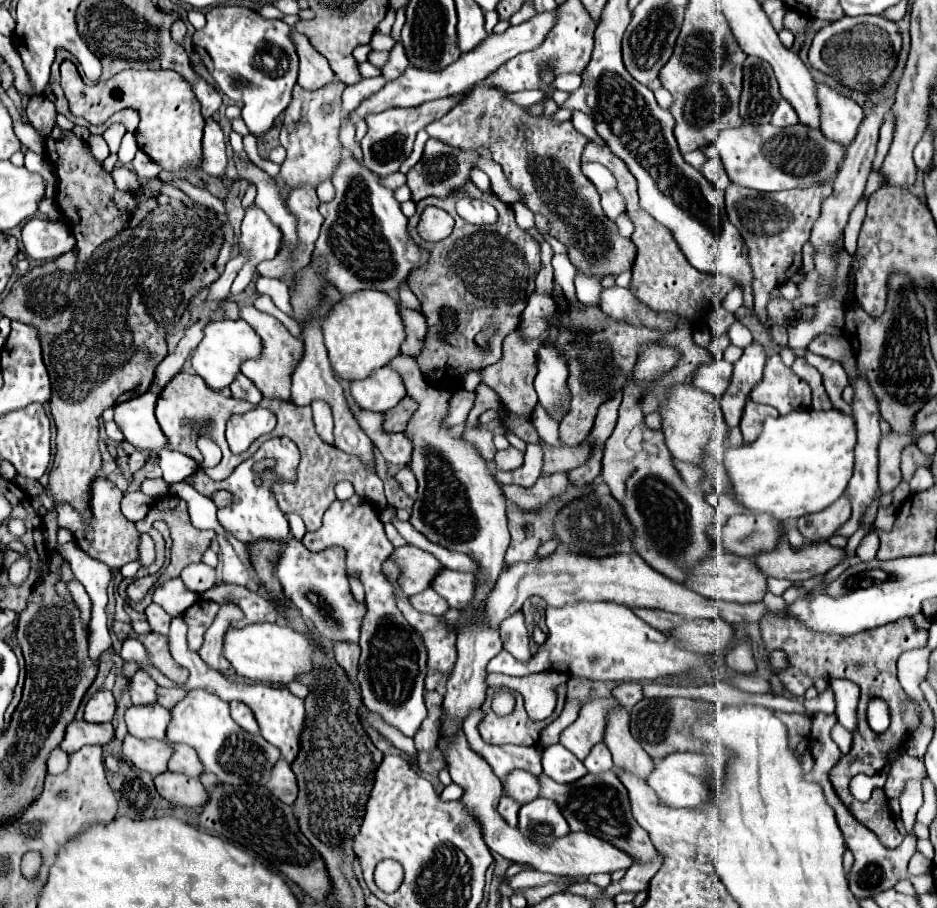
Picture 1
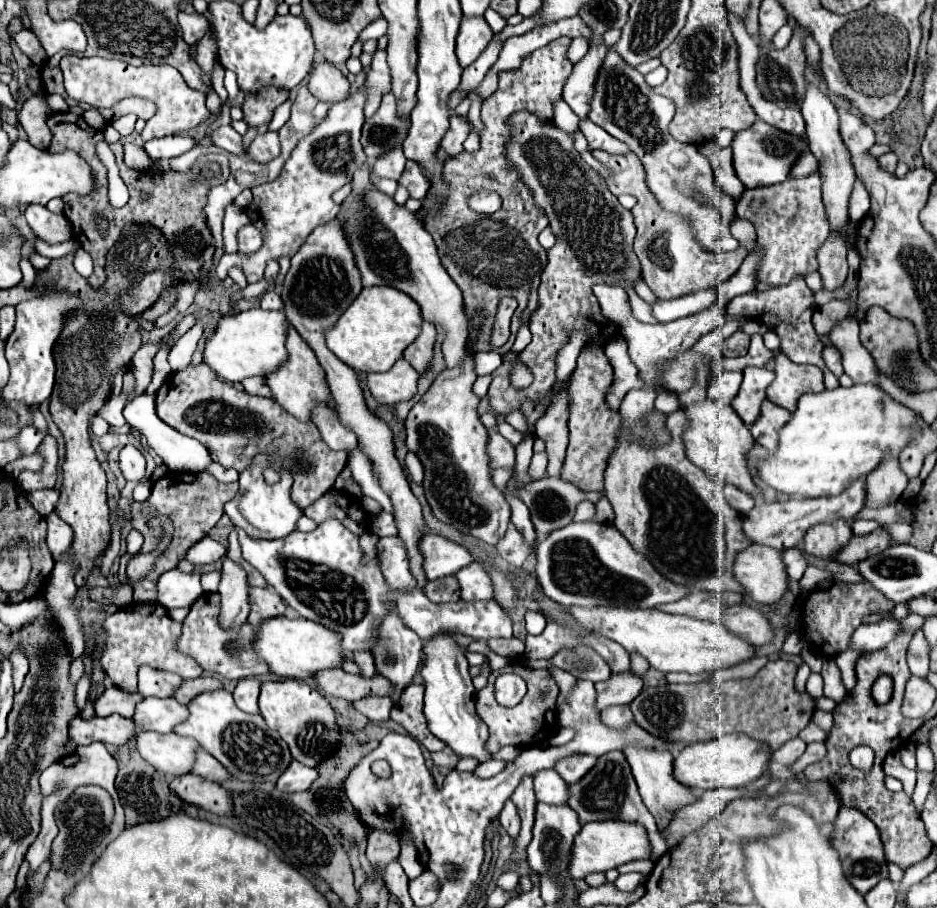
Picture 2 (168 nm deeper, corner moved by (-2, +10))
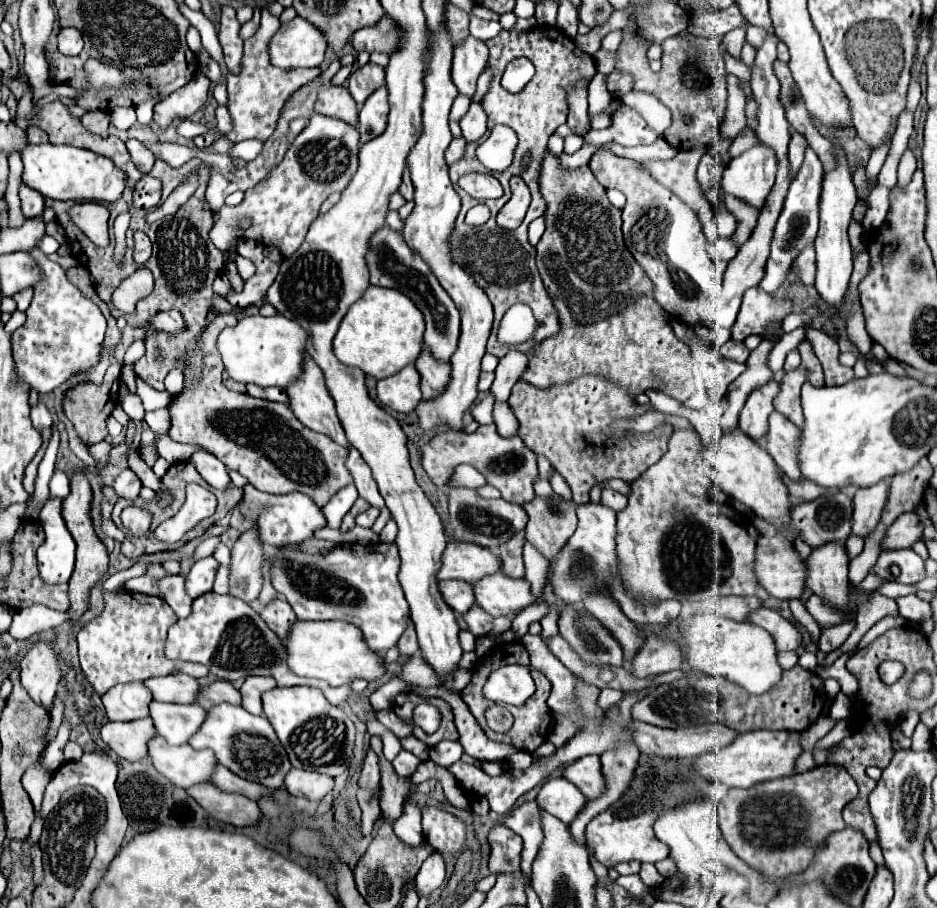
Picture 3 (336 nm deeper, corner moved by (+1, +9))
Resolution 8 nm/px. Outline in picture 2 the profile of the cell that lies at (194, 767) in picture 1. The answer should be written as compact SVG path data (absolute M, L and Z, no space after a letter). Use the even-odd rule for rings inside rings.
M198 748L192 772L206 780L212 780L212 782L222 782L222 780L230 778L226 768L222 768L222 764L218 764L218 760L214 760L214 756L210 756L204 748Z

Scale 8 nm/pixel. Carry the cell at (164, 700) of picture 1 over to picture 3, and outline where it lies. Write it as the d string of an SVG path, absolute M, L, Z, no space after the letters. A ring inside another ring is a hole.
M215 679L209 685L205 685L197 697L197 703L205 709L211 709L219 703L231 703L231 705L241 705L241 693L229 683Z

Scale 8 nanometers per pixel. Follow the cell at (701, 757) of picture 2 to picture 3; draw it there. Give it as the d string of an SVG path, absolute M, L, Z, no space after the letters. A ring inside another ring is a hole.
M749 731L741 733L729 747L723 747L719 751L709 751L701 757L697 757L693 763L697 771L711 779L719 781L727 787L741 787L749 789L757 783L789 777L795 775L797 759L801 757L801 733L783 733L783 731Z

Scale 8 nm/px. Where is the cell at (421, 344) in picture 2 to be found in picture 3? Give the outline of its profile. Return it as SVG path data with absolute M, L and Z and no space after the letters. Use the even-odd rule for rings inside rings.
M425 349L415 361L415 367L421 375L423 401L429 401L431 397L439 397L439 393L443 393L443 389L447 387L447 381L451 379L451 365L435 361L431 353Z

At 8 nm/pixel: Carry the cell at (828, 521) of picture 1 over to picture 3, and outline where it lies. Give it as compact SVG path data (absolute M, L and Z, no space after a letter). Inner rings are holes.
M827 543L813 549L807 559L807 589L827 601L831 607L849 613L849 579L847 551L839 543Z

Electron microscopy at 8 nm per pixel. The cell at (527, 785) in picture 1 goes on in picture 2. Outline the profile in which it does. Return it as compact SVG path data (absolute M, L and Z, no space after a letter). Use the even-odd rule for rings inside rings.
M556 770L536 772L534 792L536 792L536 800L546 804L566 804L568 800L568 784L560 778Z

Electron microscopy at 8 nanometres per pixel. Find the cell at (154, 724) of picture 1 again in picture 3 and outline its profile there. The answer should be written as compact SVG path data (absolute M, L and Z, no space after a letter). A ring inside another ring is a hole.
M151 703L151 719L161 737L171 745L183 745L199 725L207 719L207 711L201 705L173 705L173 703Z

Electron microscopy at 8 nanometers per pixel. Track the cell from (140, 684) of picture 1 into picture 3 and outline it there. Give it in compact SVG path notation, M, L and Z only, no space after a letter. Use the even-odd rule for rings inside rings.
M171 673L165 677L147 679L145 685L153 691L155 701L165 703L195 703L195 697L199 695L199 681L191 675L183 673Z

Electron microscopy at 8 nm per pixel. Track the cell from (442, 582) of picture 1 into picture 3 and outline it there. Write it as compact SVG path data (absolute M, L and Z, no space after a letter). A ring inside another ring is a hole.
M495 573L473 583L473 591L477 603L493 617L519 613L535 603L531 589L527 589L527 581L511 579L503 573Z

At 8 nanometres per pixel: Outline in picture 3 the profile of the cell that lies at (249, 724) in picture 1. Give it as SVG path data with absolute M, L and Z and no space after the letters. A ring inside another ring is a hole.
M247 677L241 695L243 695L243 709L247 709L253 715L263 715L261 707L261 695L269 689L275 689L277 683L273 677Z

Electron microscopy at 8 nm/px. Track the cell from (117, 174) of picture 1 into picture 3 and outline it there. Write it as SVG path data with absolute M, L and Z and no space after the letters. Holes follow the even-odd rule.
M129 139L125 145L129 149L129 155L131 155L131 161L135 163L135 167L139 167L139 171L143 171L143 173L151 171L153 163L155 163L153 153L141 141L137 141L137 139Z

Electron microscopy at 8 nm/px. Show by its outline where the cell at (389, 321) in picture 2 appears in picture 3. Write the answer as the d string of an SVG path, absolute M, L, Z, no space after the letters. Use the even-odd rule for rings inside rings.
M369 285L363 297L351 305L333 339L333 351L345 365L359 367L365 375L385 379L413 363L423 351L425 321L415 303L397 289Z

